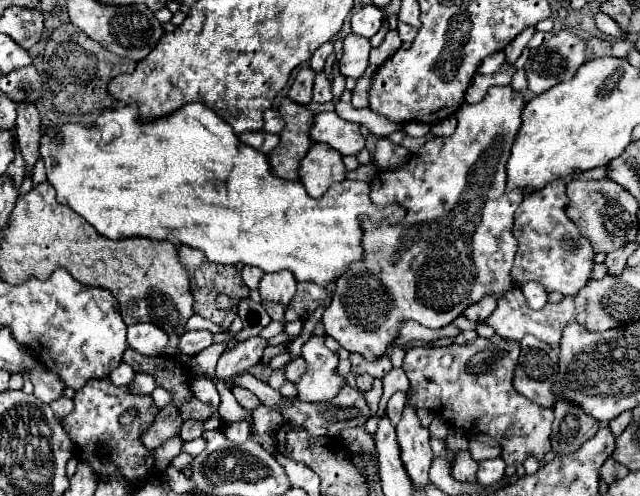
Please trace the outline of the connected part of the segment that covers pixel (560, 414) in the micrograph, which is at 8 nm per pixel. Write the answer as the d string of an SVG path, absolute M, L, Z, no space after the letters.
M559 398L553 410L555 410L553 434L551 434L553 452L561 454L575 452L599 430L599 422L595 422L589 414L585 414L581 406L575 406L575 402Z

